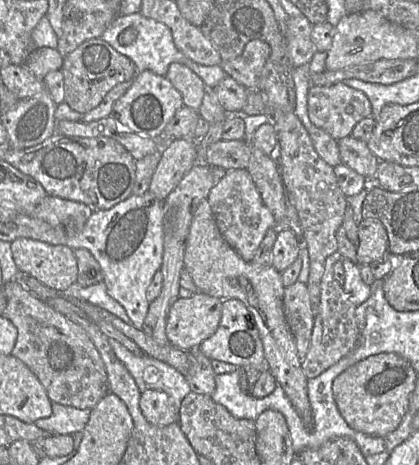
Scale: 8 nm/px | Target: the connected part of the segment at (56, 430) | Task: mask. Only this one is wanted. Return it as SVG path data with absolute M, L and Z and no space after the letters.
M52 402L52 414L41 418L34 424L50 435L73 435L82 432L86 426L91 410L77 409Z

